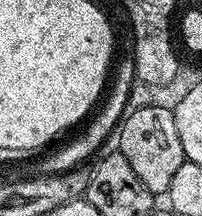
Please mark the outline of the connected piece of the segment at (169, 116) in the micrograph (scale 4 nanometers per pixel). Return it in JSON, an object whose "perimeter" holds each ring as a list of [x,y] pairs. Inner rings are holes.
{"perimeter":[[[144,104],[141,108],[134,108],[119,125],[118,150],[126,158],[126,162],[130,162],[131,169],[142,186],[146,186],[146,190],[154,194],[167,193],[170,182],[174,182],[174,174],[178,174],[178,166],[186,162],[182,138],[178,138],[178,126],[174,122],[174,111],[171,107],[163,108],[160,104]]]}

